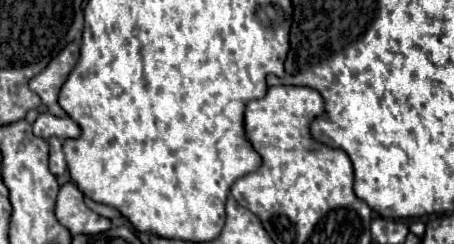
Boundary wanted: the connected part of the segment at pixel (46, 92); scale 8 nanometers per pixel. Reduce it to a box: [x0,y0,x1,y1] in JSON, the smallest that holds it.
[30,42,80,116]

